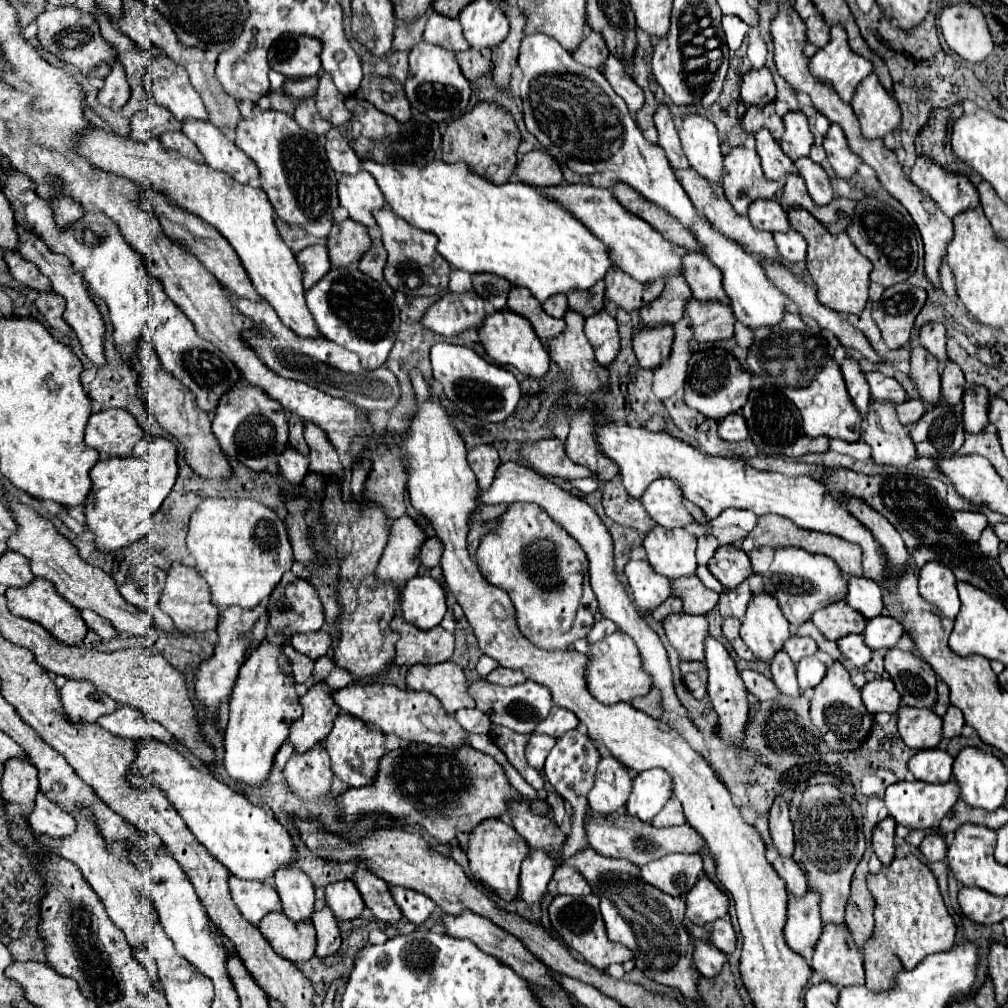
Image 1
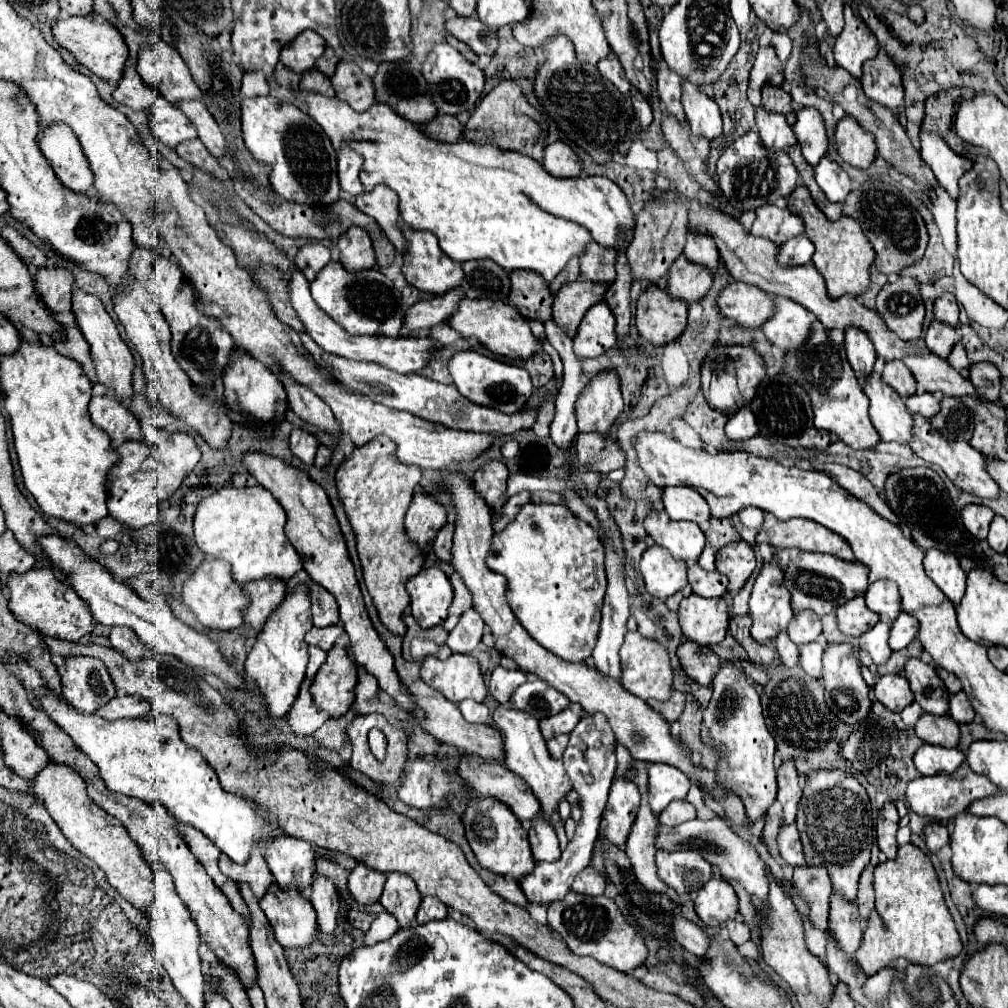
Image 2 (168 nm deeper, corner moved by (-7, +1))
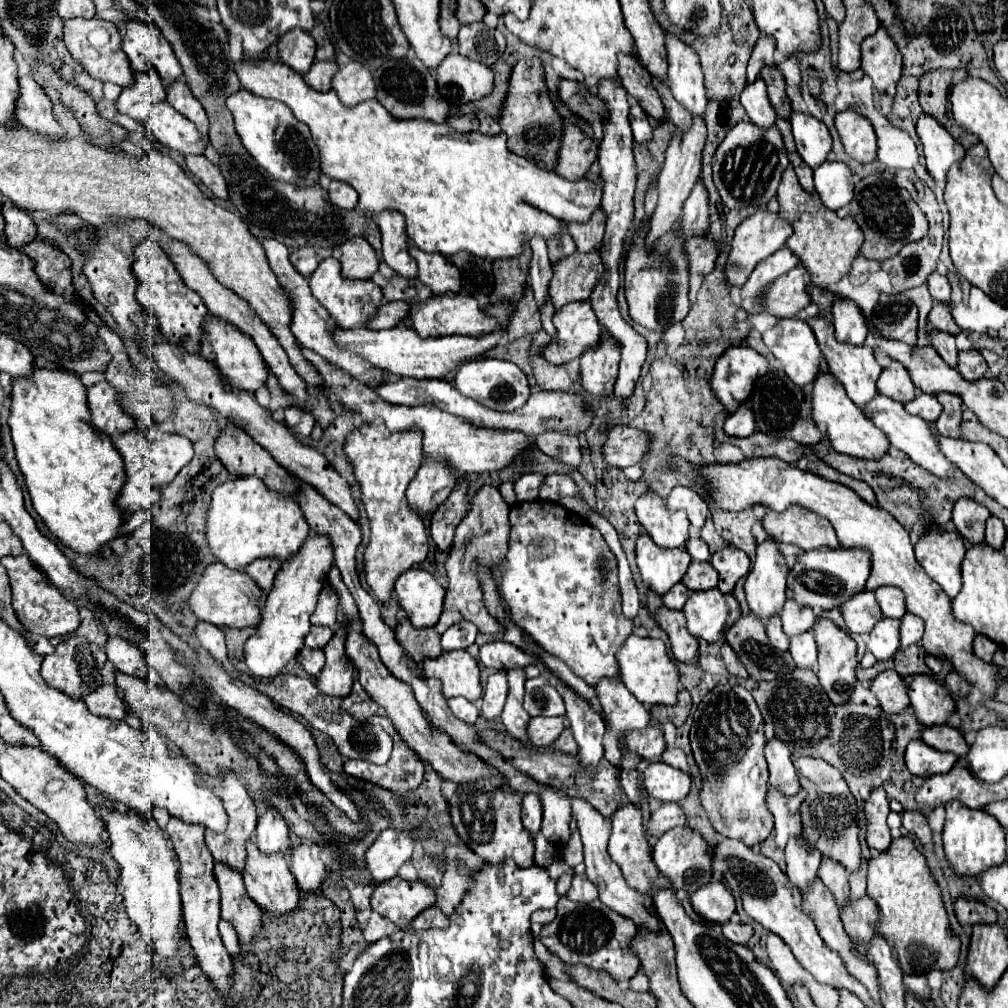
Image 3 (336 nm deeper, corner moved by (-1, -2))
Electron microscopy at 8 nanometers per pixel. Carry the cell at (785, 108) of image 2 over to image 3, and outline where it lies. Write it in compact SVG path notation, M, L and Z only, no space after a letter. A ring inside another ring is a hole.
M764 66L760 76L764 78L764 82L768 86L768 98L772 102L772 108L776 110L776 114L780 118L788 120L792 114L792 108L790 108L790 98L786 94L786 82L784 82L780 68L778 66Z

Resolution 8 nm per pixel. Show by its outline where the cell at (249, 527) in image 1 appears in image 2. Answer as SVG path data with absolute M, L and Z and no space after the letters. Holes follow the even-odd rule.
M224 487L214 495L200 501L194 515L196 545L206 557L228 561L232 577L238 585L258 581L264 577L276 577L288 581L302 569L302 559L290 545L286 533L286 511L264 487Z

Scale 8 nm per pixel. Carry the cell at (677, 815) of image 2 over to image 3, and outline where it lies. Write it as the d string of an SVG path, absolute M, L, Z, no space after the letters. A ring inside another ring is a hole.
M660 804L648 820L648 836L652 836L656 840L664 832L668 832L676 826L684 826L684 824L686 824L686 816L684 816L680 804Z

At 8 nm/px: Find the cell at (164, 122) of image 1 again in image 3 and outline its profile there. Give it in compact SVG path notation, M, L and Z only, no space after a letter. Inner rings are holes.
M168 102L156 104L146 126L160 140L160 144L164 144L180 154L202 156L206 150L206 140L198 132L198 128L186 116L176 112Z

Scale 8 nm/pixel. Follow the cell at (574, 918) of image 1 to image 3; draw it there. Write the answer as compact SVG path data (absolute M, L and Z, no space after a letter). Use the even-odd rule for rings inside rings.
M562 896L556 910L556 920L542 926L540 942L564 964L584 964L594 970L604 970L616 982L630 980L638 972L640 962L630 952L630 938L636 934L636 924L632 920L610 910L600 900L594 900L590 904L576 904Z

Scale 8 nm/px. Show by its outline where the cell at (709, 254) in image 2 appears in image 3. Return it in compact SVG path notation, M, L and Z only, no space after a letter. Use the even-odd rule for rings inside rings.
M698 178L698 182L692 188L692 194L688 196L688 200L684 202L684 208L682 208L680 224L682 224L684 236L706 234L708 232L708 214L710 214L708 190L706 190L702 178Z

